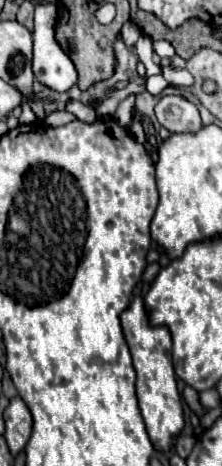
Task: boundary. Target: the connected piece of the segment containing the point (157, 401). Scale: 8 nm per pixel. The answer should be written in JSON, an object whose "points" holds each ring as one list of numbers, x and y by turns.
{"points":[[135,297,129,307,121,313,121,327,125,341,131,351,133,367,137,373,135,389,139,399,139,409,147,425,147,433,157,449,169,449,173,437,183,429,183,405,177,391,177,379,171,363,171,335,165,325,151,325,149,311,141,297]]}

